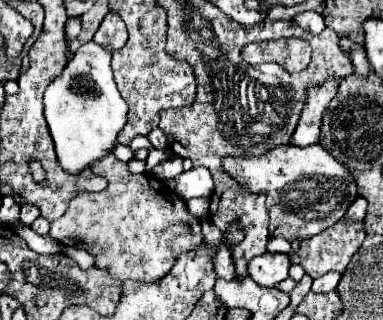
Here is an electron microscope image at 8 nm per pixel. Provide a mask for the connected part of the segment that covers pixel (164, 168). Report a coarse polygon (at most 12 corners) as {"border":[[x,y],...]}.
{"border":[[176,156],[172,162],[154,166],[152,174],[176,178],[182,174],[182,160]]}

